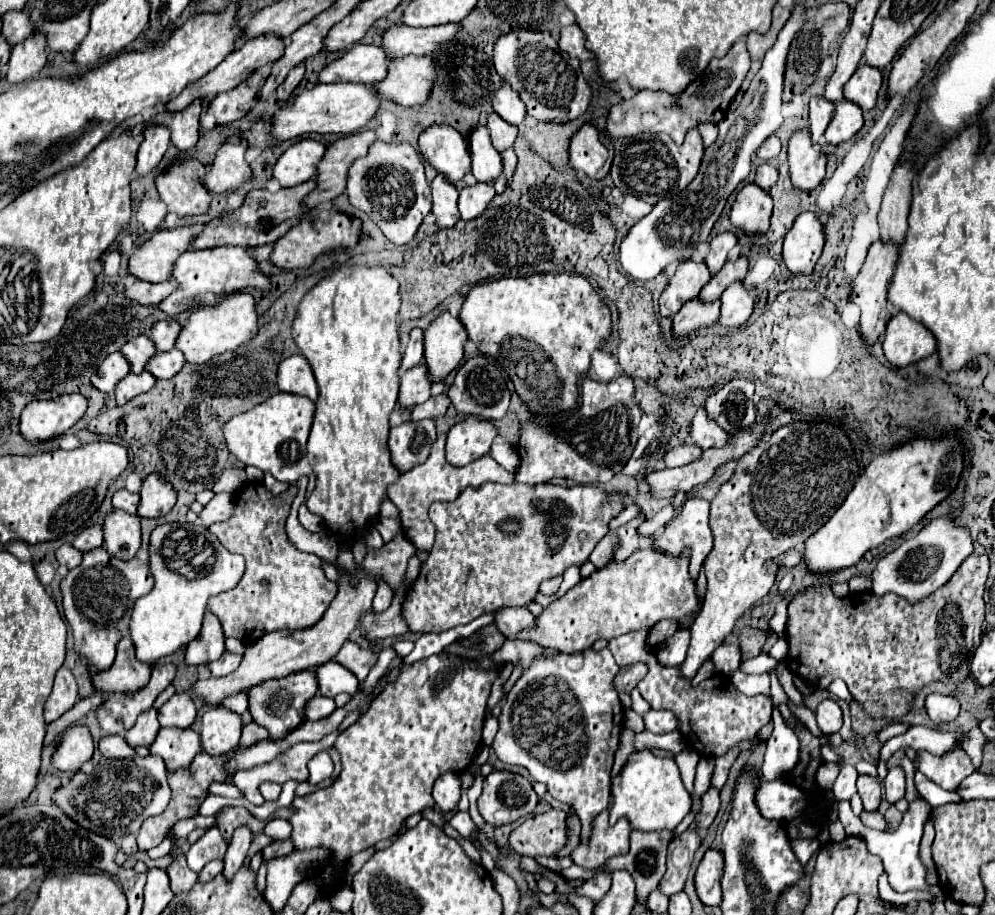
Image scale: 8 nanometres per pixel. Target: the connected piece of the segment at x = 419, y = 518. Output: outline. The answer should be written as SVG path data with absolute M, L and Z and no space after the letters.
M438 434L438 440L434 442L434 448L432 448L428 460L424 464L412 468L412 470L408 470L394 484L390 484L390 488L386 488L388 498L400 510L400 522L402 522L402 530L404 530L406 538L418 550L430 550L435 541L436 530L428 515L432 502L454 500L468 486L478 486L478 484L486 484L486 482L512 484L512 480L514 480L514 474L506 472L492 456L482 456L482 458L478 458L472 464L462 466L462 468L448 464L444 458L444 444L446 444L446 434Z

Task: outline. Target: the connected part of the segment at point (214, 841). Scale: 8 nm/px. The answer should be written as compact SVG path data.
M212 826L192 848L188 850L188 866L198 874L210 860L222 858L226 854L226 842L216 826Z

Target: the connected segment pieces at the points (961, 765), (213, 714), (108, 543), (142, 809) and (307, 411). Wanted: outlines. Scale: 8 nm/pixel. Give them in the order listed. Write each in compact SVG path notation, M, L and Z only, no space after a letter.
M962 748L948 752L946 756L932 756L930 752L920 750L918 754L918 770L936 782L944 790L956 790L958 784L974 772L970 758Z
M221 705L210 708L200 720L200 744L202 750L220 756L238 746L242 732L242 720L238 714L230 712Z
M122 510L108 512L104 520L104 548L110 556L130 560L140 548L140 518Z
M154 754L146 758L100 760L96 766L84 766L68 784L62 784L52 794L52 804L62 808L70 820L108 840L122 840L126 834L136 834L146 818L160 814L168 806L168 800L170 786L166 780L166 766L164 760Z
M278 392L264 404L258 404L250 412L234 416L224 424L224 436L230 452L244 464L270 472L280 482L294 484L302 476L314 476L306 458L306 440L315 413L315 403L298 394Z

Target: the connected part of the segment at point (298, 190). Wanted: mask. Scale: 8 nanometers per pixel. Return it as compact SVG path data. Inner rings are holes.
M308 180L308 182L302 182L292 188L280 188L276 194L270 194L268 190L250 190L240 208L206 222L202 232L192 240L192 248L204 250L204 248L228 246L228 244L230 246L274 244L280 236L284 236L292 226L298 224L298 220L302 218L302 212L306 212L306 206L302 206L302 198L310 190L314 190L314 186L316 186L316 182Z

